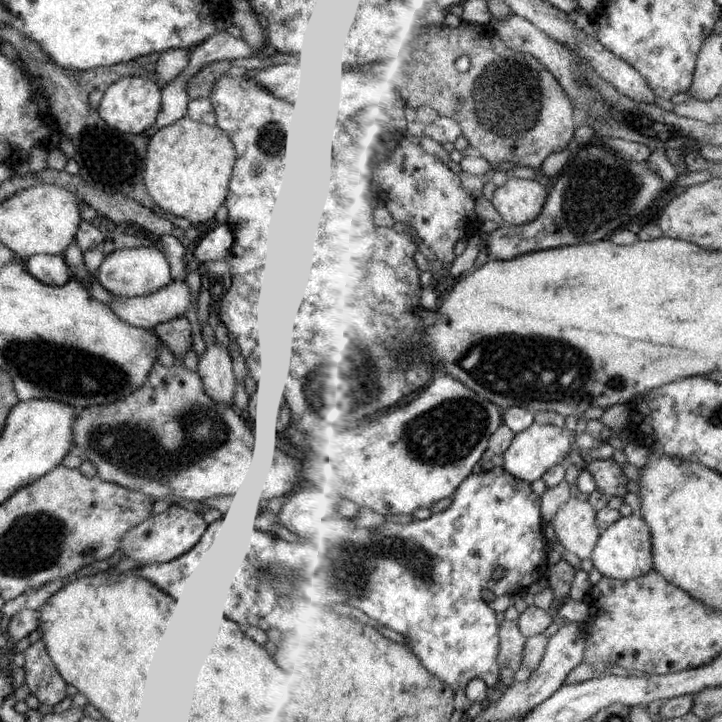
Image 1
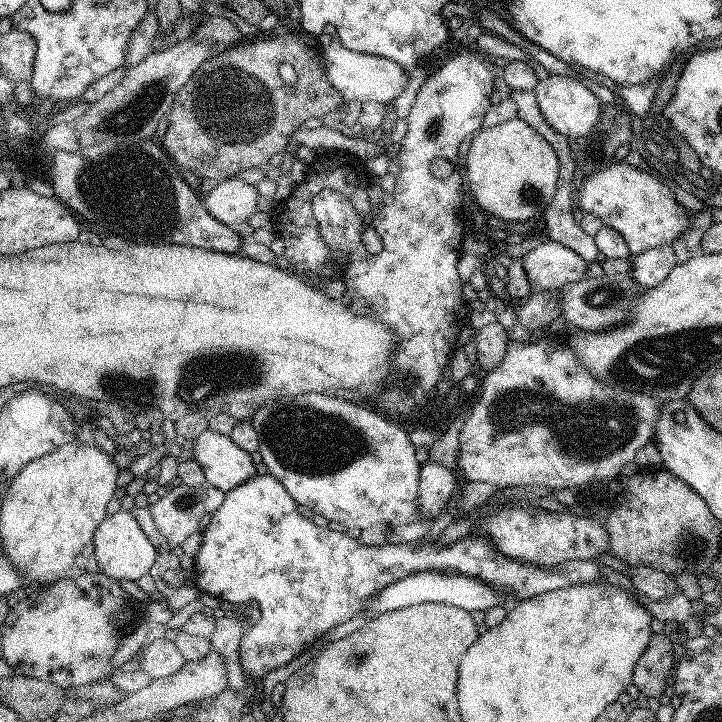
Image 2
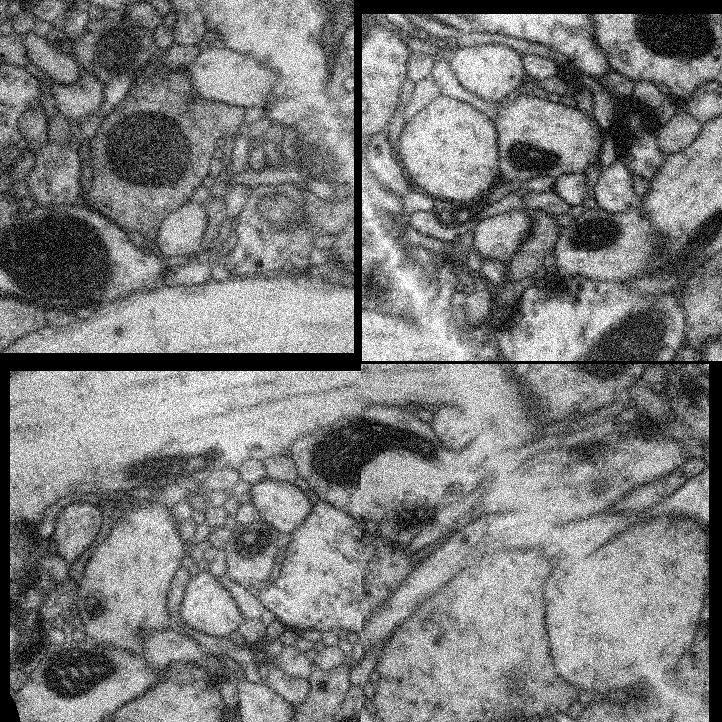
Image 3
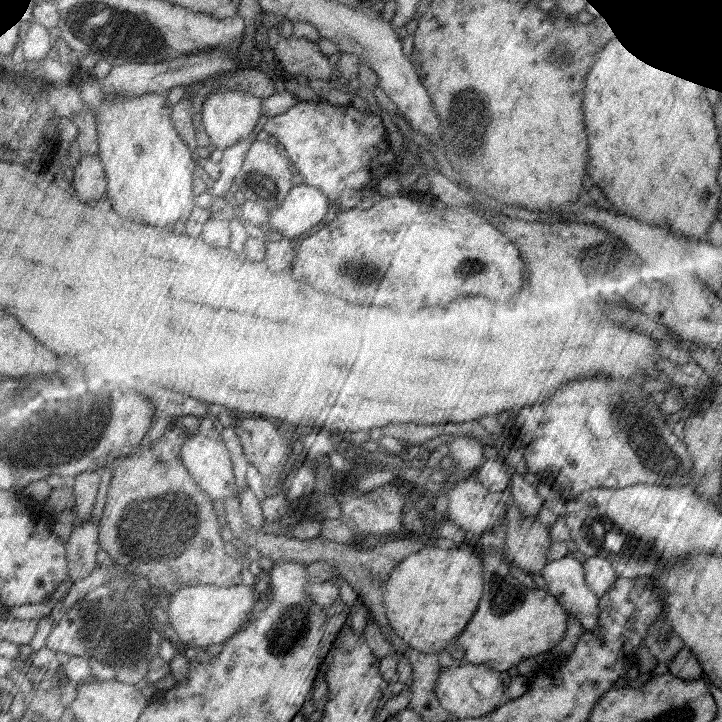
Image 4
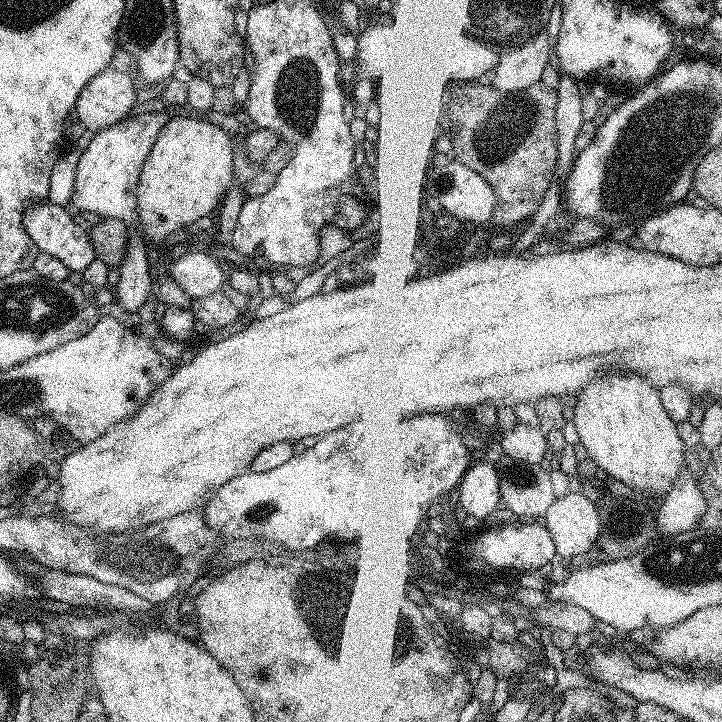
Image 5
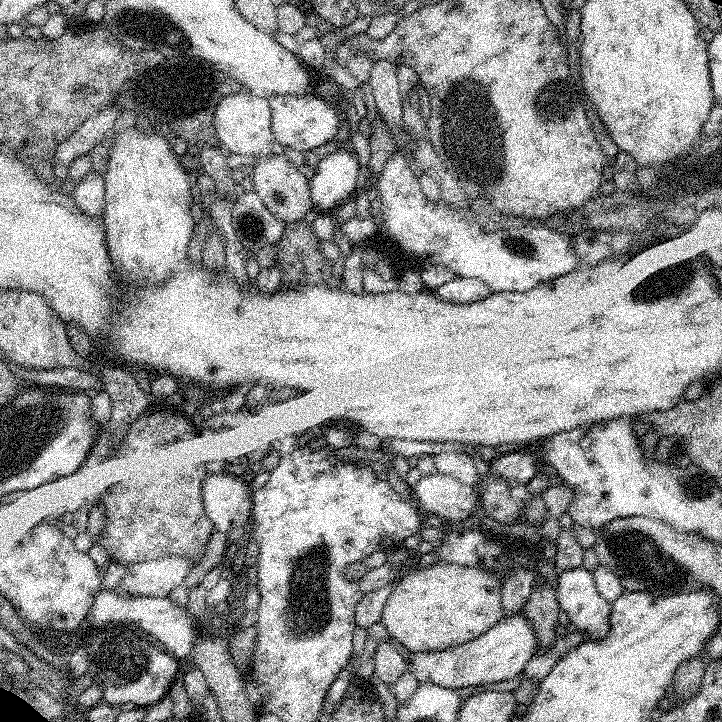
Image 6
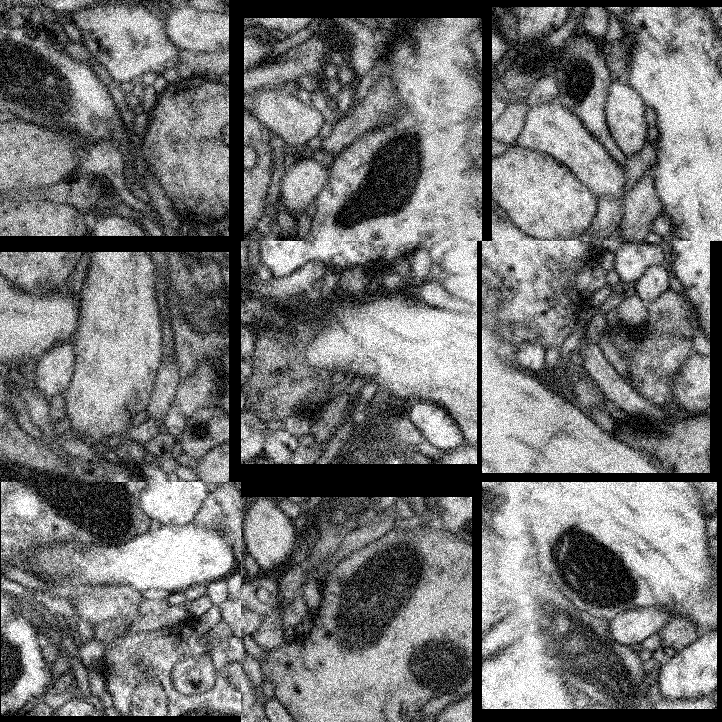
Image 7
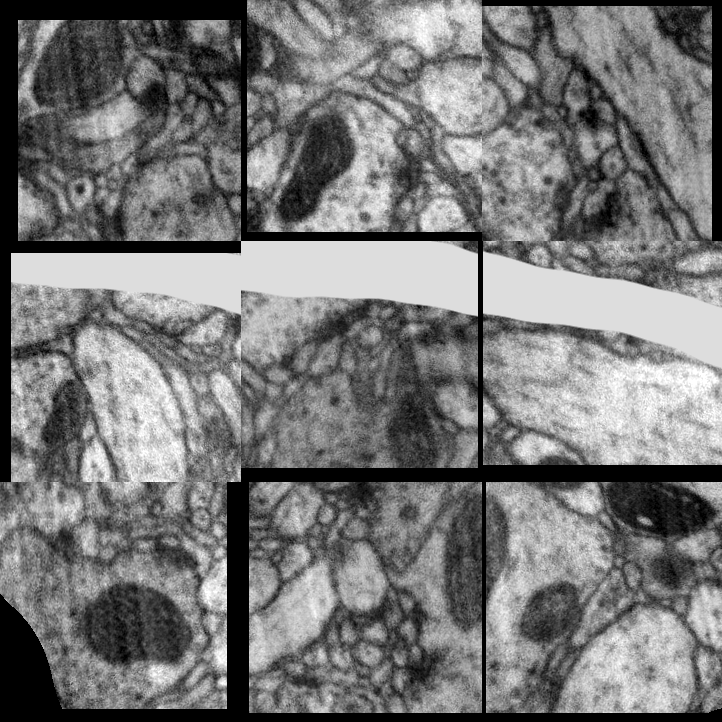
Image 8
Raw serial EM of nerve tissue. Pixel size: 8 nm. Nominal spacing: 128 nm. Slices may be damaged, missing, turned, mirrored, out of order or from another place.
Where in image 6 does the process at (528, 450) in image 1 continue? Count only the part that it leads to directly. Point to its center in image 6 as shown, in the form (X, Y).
(333, 181)

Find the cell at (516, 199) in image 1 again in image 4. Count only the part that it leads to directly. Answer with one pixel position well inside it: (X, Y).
(207, 460)

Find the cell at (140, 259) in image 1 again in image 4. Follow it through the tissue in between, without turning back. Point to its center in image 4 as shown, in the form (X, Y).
(475, 509)

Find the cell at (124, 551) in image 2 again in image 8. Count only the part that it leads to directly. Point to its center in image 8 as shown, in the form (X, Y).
(253, 583)

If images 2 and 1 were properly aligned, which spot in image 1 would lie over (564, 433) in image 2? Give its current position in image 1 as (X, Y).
(147, 440)

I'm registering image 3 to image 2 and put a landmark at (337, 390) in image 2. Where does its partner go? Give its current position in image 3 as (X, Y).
(352, 397)

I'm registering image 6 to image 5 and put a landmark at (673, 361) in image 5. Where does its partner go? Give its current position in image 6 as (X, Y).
(79, 218)

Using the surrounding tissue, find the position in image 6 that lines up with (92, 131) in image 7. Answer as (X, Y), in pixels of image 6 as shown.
(38, 444)

